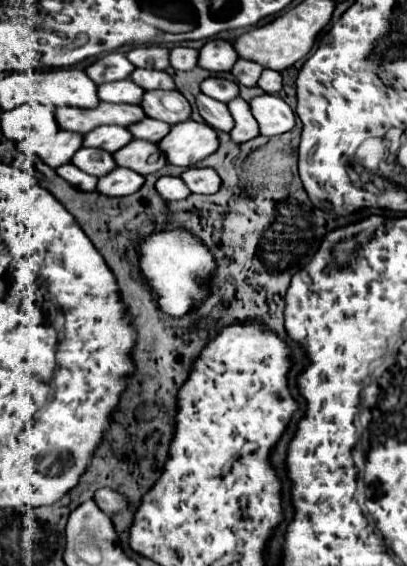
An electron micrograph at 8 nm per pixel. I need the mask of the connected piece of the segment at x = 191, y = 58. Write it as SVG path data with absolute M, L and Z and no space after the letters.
M174 46L170 50L170 66L176 70L192 70L196 68L198 62L198 50L194 48L184 48L184 46Z

